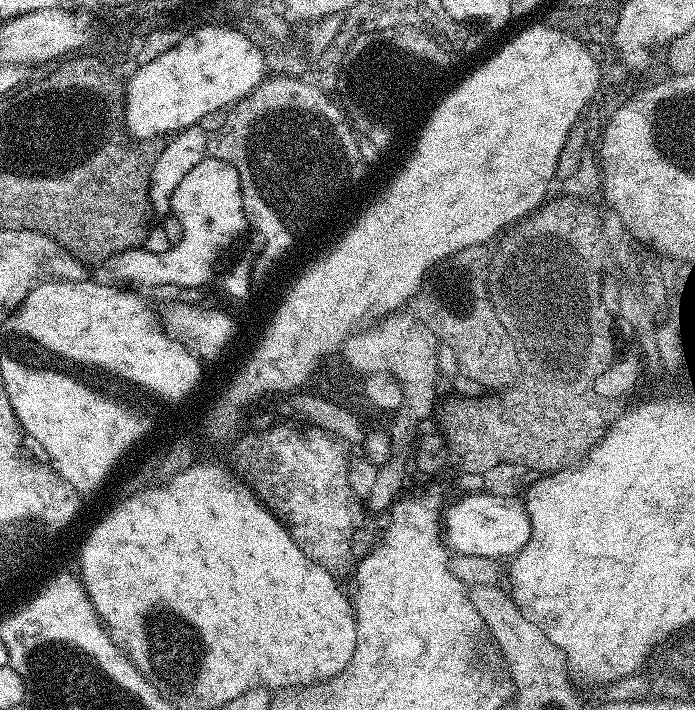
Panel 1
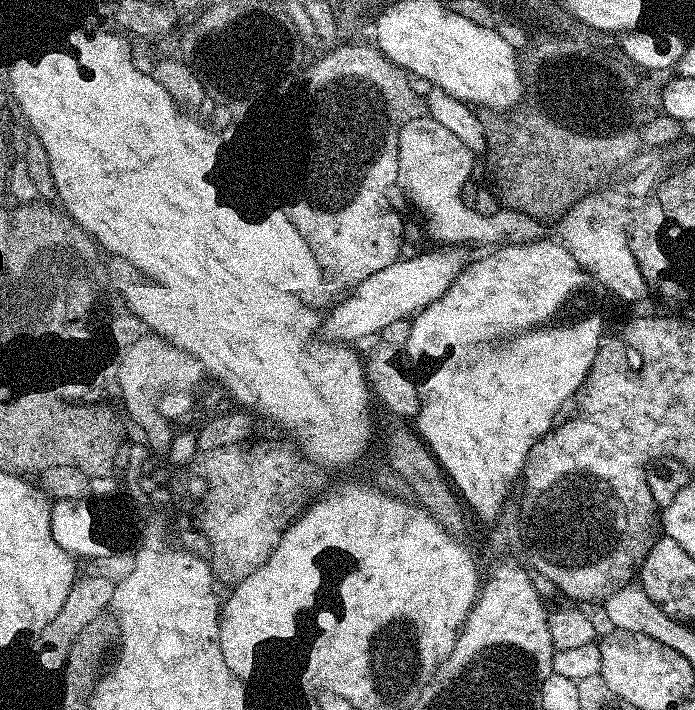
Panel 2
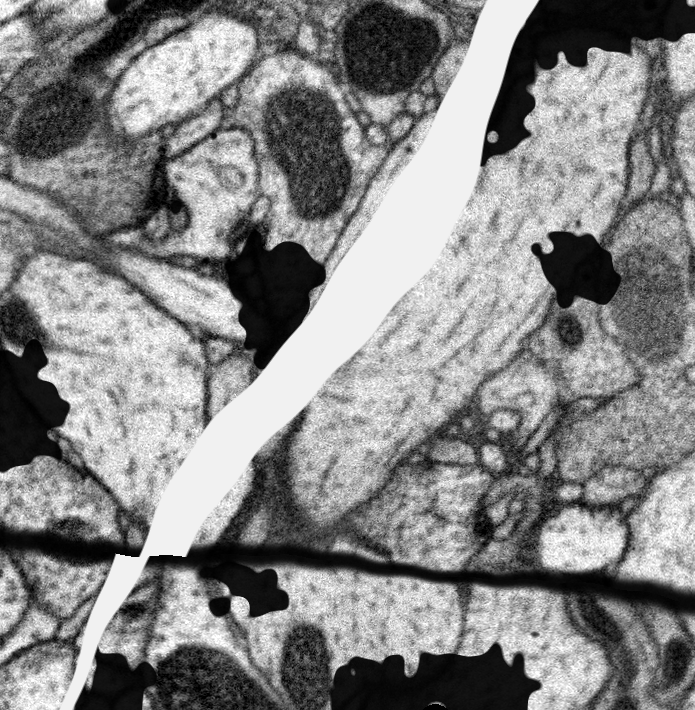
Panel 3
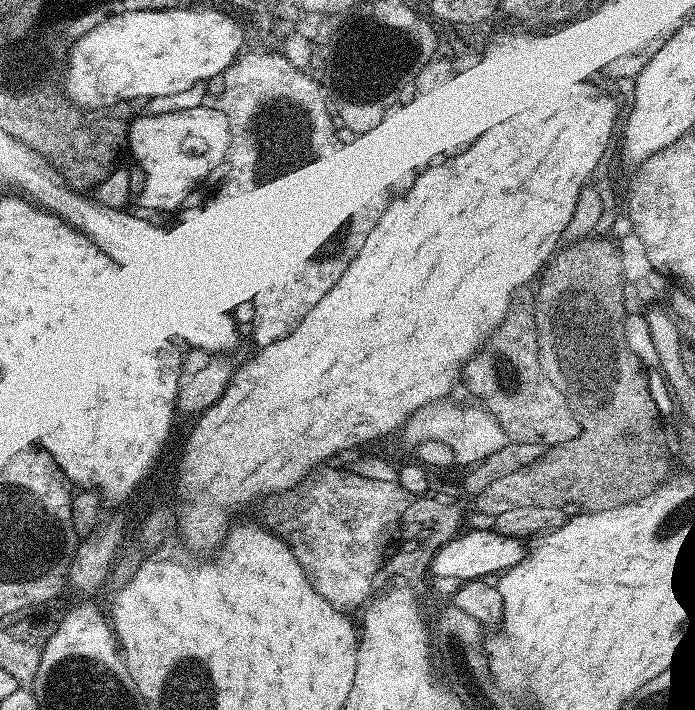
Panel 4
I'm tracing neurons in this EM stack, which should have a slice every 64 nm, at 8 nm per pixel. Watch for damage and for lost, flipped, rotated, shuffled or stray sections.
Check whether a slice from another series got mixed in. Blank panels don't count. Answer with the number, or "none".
none

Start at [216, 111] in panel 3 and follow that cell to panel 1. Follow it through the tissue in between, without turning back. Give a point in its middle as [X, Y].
[186, 150]

